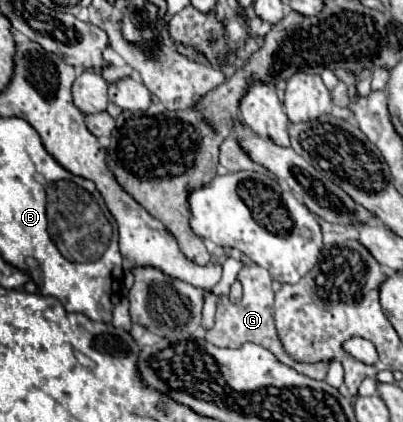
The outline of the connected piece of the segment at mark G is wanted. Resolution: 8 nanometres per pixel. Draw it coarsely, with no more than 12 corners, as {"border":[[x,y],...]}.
{"border":[[257,264],[239,272],[243,298],[217,298],[205,340],[219,348],[245,342],[323,380],[329,362],[287,356],[273,320],[271,276]]}

